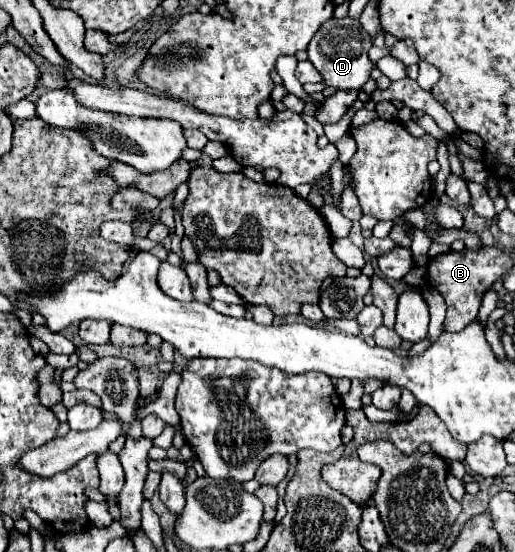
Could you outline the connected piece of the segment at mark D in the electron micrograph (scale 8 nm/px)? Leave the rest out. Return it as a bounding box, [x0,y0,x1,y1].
[307,17,373,89]

